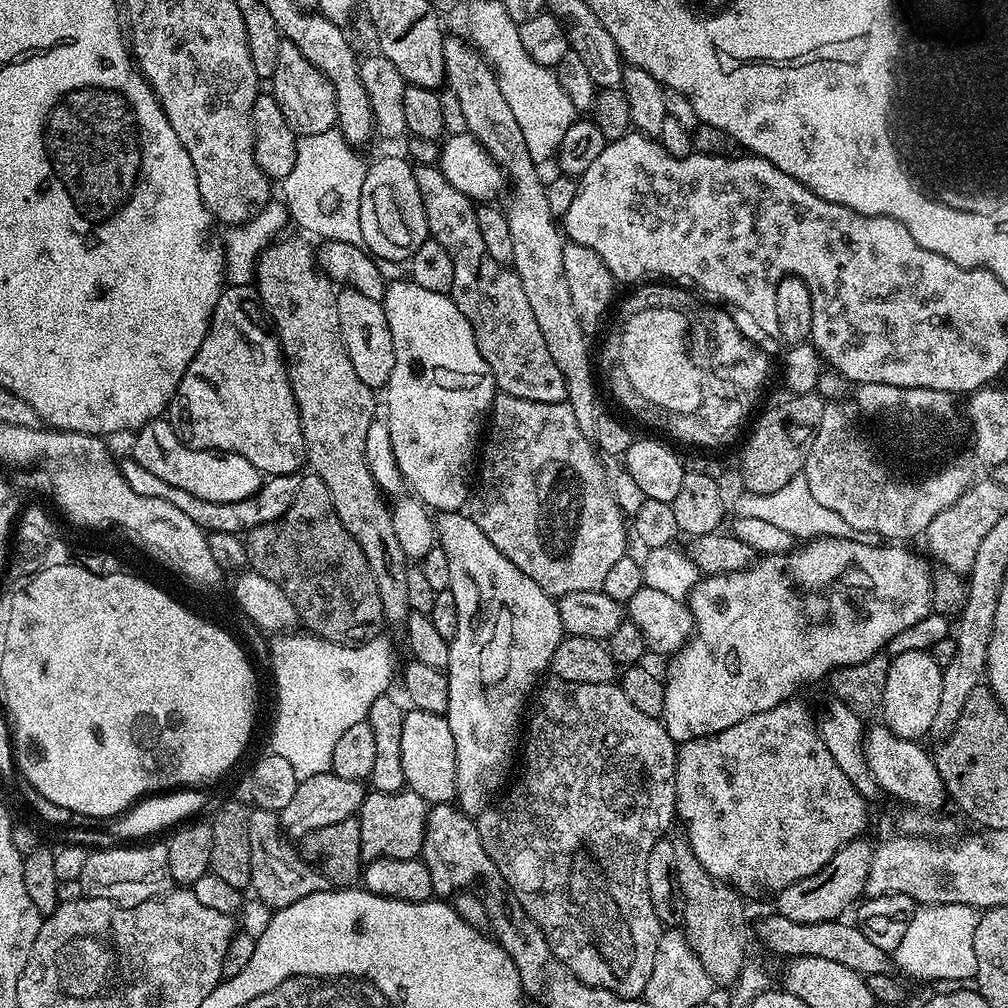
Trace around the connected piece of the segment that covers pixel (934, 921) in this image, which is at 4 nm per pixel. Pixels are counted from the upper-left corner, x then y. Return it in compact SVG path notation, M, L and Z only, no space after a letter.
M922 904L917 907L914 918L910 918L910 927L906 930L906 935L902 937L902 942L898 942L894 953L894 964L901 968L908 976L913 976L916 980L956 980L952 982L968 982L975 977L978 970L978 958L974 958L974 930L980 921L980 912L975 908L965 904Z

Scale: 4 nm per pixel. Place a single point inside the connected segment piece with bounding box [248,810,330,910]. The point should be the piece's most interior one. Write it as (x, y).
(280, 874)

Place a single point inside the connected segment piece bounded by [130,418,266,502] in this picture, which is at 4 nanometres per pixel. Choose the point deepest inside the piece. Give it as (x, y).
(217, 476)

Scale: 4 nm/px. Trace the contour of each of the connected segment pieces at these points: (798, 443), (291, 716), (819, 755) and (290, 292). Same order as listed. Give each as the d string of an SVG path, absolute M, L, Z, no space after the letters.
M816 392L797 396L788 394L785 397L785 400L770 405L764 413L761 411L755 417L756 425L755 420L751 425L752 433L740 456L740 476L744 479L743 487L749 492L770 494L786 486L790 478L803 473L810 446L814 446L814 434L818 434L818 426L822 422L825 397Z
M280 632L273 635L270 640L270 666L272 668L272 676L276 686L276 716L270 730L270 746L271 753L280 758L285 758L286 762L294 769L294 774L300 781L306 778L312 778L315 774L322 774L331 771L335 743L345 731L350 730L352 726L363 724L368 719L368 714L371 706L378 700L380 696L385 695L394 676L394 646L386 634L381 634L373 639L367 640L366 643L355 645L334 644L329 640L322 639L319 636L314 636L309 632Z
M796 698L789 699L783 704L774 706L762 714L754 714L734 726L730 730L722 730L713 736L703 736L697 740L691 740L679 745L676 753L676 814L679 823L684 823L683 835L688 841L690 850L694 850L694 858L706 866L706 870L714 878L731 884L741 896L751 898L751 896L775 897L777 892L781 892L786 886L798 882L802 878L810 878L810 874L818 874L838 850L852 840L859 840L865 835L868 828L868 807L869 801L858 791L842 774L838 762L830 758L830 750L822 742L817 725L814 723L814 716L808 713L808 708L804 704L799 704Z
M303 235L276 238L265 248L256 262L254 287L260 295L260 303L274 325L276 337L280 339L280 351L284 353L284 367L288 370L288 381L294 394L294 402L300 411L300 425L304 435L306 464L322 482L326 482L326 490L330 490L330 502L334 502L334 510L342 522L342 526L362 546L362 554L366 554L366 562L370 566L370 574L374 574L374 582L378 582L378 598L382 598L382 610L385 621L389 625L403 625L412 611L410 606L410 589L406 586L406 574L410 561L402 554L402 545L394 535L394 518L389 501L380 485L374 482L374 474L370 474L370 466L366 466L366 430L370 430L370 422L377 415L377 393L354 371L354 362L350 362L350 354L346 350L346 342L342 338L342 330L338 322L337 289L333 281L320 271L314 255L314 248L307 244Z

